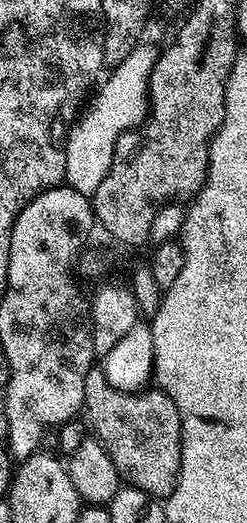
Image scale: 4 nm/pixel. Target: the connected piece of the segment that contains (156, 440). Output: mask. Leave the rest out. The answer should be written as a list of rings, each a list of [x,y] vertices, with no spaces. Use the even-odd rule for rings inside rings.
[[[95,366],[88,370],[88,378],[84,378],[84,416],[93,435],[108,450],[119,477],[129,487],[144,490],[155,498],[172,494],[182,465],[182,419],[170,395],[157,386],[136,392],[116,389],[109,384],[103,369]]]

